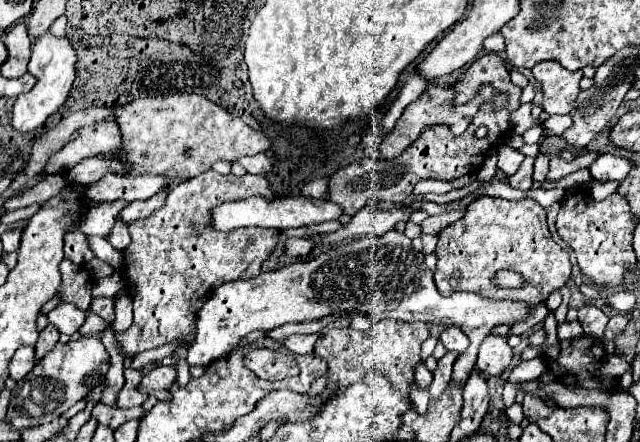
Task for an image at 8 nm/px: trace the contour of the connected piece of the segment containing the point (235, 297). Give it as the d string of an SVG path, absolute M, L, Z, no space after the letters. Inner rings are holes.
M393 229L381 237L351 239L349 243L323 251L309 261L295 261L277 271L265 271L255 279L223 283L197 315L197 334L195 343L189 347L187 363L191 367L207 367L211 361L225 357L243 335L255 329L267 331L285 323L317 321L335 313L367 313L373 321L425 321L461 327L469 337L471 347L457 357L449 389L463 387L471 373L469 369L475 365L477 349L483 339L491 335L497 325L525 321L531 315L533 305L511 299L487 299L477 293L453 293L443 297L439 295L433 283L433 273L423 259L423 253L411 247L411 239Z

